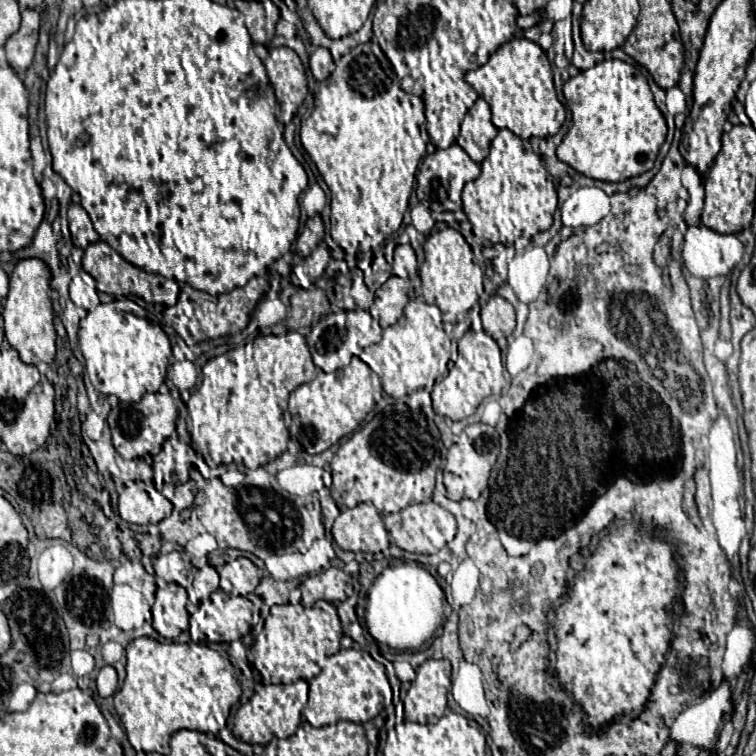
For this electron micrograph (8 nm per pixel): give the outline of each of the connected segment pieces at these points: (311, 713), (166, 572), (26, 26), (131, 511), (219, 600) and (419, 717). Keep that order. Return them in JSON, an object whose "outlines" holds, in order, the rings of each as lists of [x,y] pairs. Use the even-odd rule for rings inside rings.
{"outlines":[[[[340,649],[328,657],[322,671],[310,681],[310,695],[303,710],[303,718],[312,727],[334,725],[338,721],[366,723],[374,719],[384,708],[392,704],[392,689],[385,667],[367,652],[356,649]]],[[[173,551],[165,555],[158,555],[153,562],[155,574],[168,583],[177,583],[185,589],[193,582],[190,562],[184,560],[183,554]]],[[[24,9],[18,33],[14,33],[4,45],[8,65],[16,73],[24,73],[32,65],[34,47],[38,41],[38,27],[40,27],[38,11],[36,9]]],[[[130,481],[126,489],[119,493],[118,513],[124,521],[129,523],[159,523],[165,517],[170,516],[172,510],[172,503],[161,492],[142,481],[138,483]]],[[[221,589],[213,592],[204,604],[192,615],[209,642],[240,640],[252,626],[250,600],[242,596],[230,596]]],[[[428,659],[412,681],[404,699],[404,717],[414,723],[436,723],[446,711],[446,695],[450,689],[450,661]]]]}

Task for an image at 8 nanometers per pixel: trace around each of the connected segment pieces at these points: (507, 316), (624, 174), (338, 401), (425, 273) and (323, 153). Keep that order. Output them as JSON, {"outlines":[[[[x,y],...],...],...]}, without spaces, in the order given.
{"outlines":[[[[490,297],[488,303],[482,307],[482,327],[496,341],[508,337],[516,327],[514,307],[504,297]]],[[[608,59],[596,63],[592,69],[580,71],[576,77],[564,83],[564,97],[572,111],[574,123],[556,149],[556,155],[562,163],[574,167],[578,173],[586,177],[614,183],[638,177],[654,167],[656,155],[666,139],[666,119],[656,107],[652,91],[648,87],[648,79],[638,67],[624,63],[620,59]]],[[[352,357],[348,367],[342,367],[334,373],[318,371],[316,379],[300,385],[290,395],[290,415],[292,425],[290,433],[300,441],[303,449],[316,455],[338,443],[342,437],[354,433],[362,419],[374,409],[376,397],[373,393],[383,393],[383,389],[375,373],[358,357]]],[[[448,227],[428,235],[424,243],[424,255],[426,261],[420,267],[424,299],[442,311],[442,321],[462,321],[468,315],[468,311],[478,303],[478,287],[485,277],[481,266],[474,263],[470,245],[456,229]]],[[[374,41],[354,47],[336,63],[334,73],[320,83],[314,107],[308,111],[308,119],[306,115],[302,117],[302,145],[314,159],[330,189],[330,234],[344,249],[346,263],[352,269],[358,267],[360,253],[382,245],[384,239],[396,233],[402,225],[402,217],[409,209],[418,165],[427,155],[427,141],[421,136],[425,127],[422,98],[402,91],[388,57]]]]}

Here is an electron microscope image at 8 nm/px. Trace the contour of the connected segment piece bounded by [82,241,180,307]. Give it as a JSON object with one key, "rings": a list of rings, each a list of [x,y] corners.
{"rings":[[[104,241],[90,243],[84,249],[82,267],[84,267],[86,273],[90,273],[96,279],[96,287],[102,293],[108,293],[108,295],[114,295],[114,297],[134,297],[134,299],[144,301],[144,305],[146,303],[159,303],[169,307],[175,305],[178,301],[180,288],[175,280],[166,279],[158,274],[147,273],[142,271],[140,267],[134,267],[132,263],[122,259]]]}

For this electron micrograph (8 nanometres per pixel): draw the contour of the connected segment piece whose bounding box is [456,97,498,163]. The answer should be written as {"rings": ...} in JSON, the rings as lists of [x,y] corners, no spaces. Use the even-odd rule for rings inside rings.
{"rings":[[[480,97],[466,113],[462,121],[460,135],[456,143],[472,157],[472,161],[482,163],[482,159],[488,155],[490,143],[496,137],[498,129],[494,127],[490,119],[490,107],[488,103]]]}

